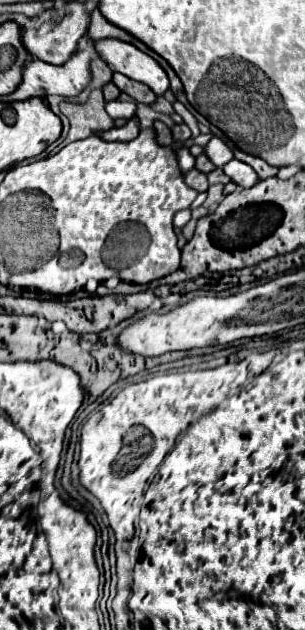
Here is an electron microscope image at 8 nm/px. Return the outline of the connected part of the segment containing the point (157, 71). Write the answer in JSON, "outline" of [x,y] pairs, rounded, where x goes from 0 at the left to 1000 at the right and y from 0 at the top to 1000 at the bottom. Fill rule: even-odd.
{"outline":[[[331,62],[311,68],[311,75],[370,113],[416,119],[436,129],[475,132],[508,151],[534,151],[554,141],[554,122],[534,106],[443,71],[390,62]]]}

